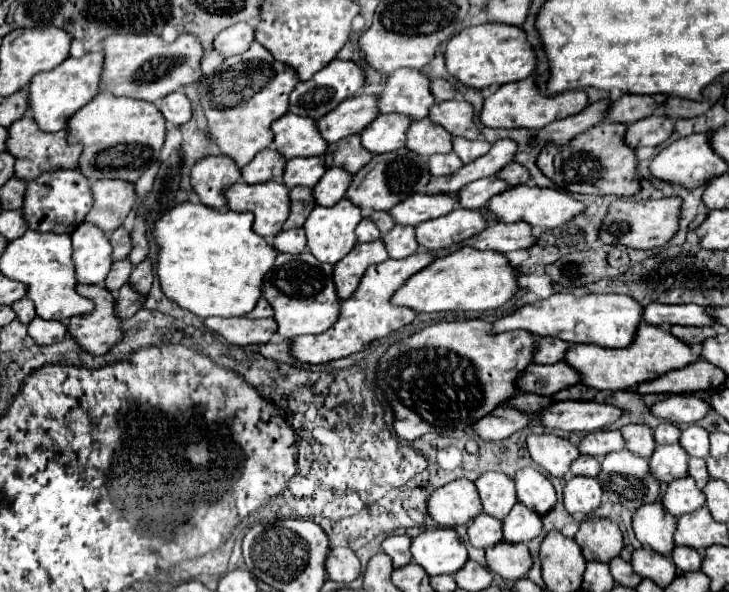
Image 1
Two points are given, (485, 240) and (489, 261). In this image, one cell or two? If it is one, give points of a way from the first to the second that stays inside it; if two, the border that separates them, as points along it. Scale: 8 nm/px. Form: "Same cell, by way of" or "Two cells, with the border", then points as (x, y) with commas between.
Two cells, with the border (435, 258), (447, 257), (450, 253), (458, 252), (463, 248), (495, 251), (504, 254)

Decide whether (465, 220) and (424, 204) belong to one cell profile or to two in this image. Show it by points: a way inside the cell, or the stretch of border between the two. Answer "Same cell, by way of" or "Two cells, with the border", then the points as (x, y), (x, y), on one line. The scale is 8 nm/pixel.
Two cells, with the border (414, 228), (422, 223), (422, 221), (447, 215), (450, 211), (459, 208)

